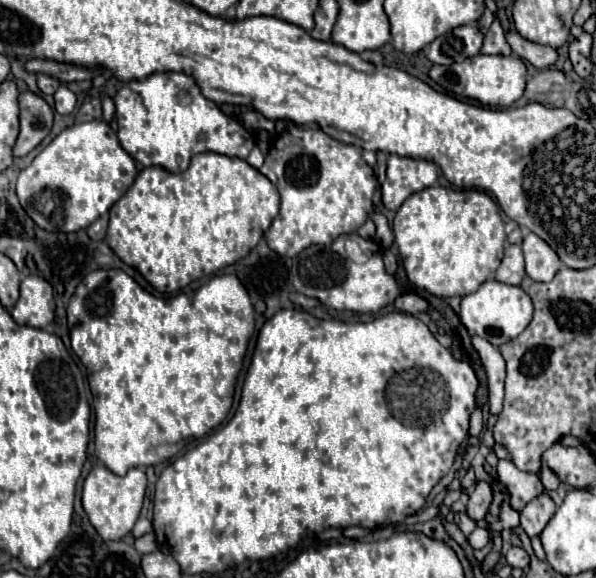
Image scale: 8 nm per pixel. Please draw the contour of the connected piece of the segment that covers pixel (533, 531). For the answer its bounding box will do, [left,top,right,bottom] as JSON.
[520,493,556,539]

